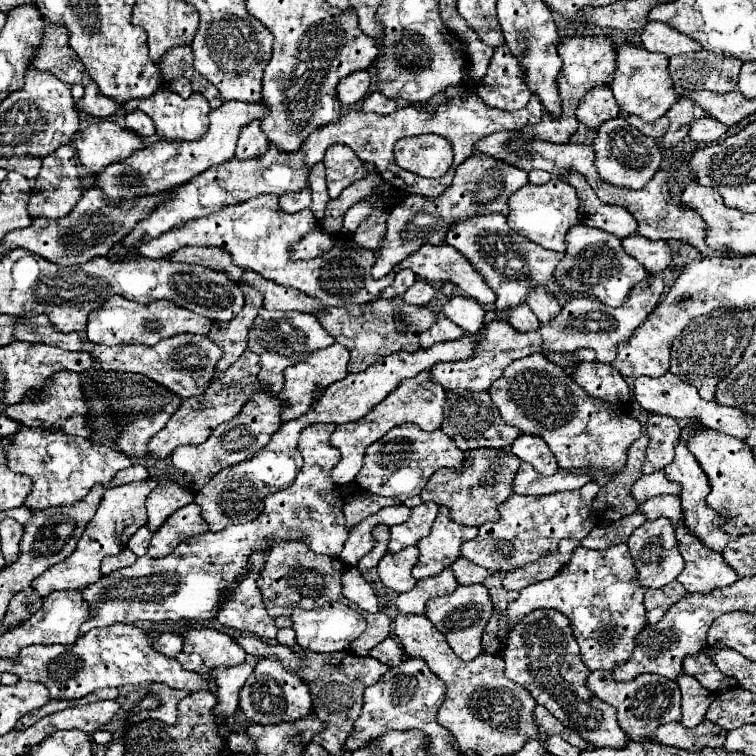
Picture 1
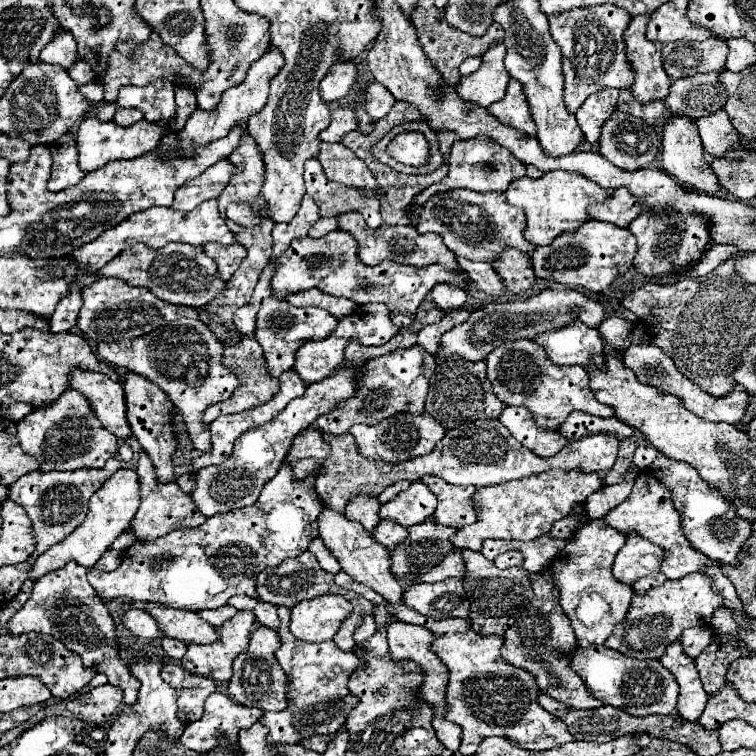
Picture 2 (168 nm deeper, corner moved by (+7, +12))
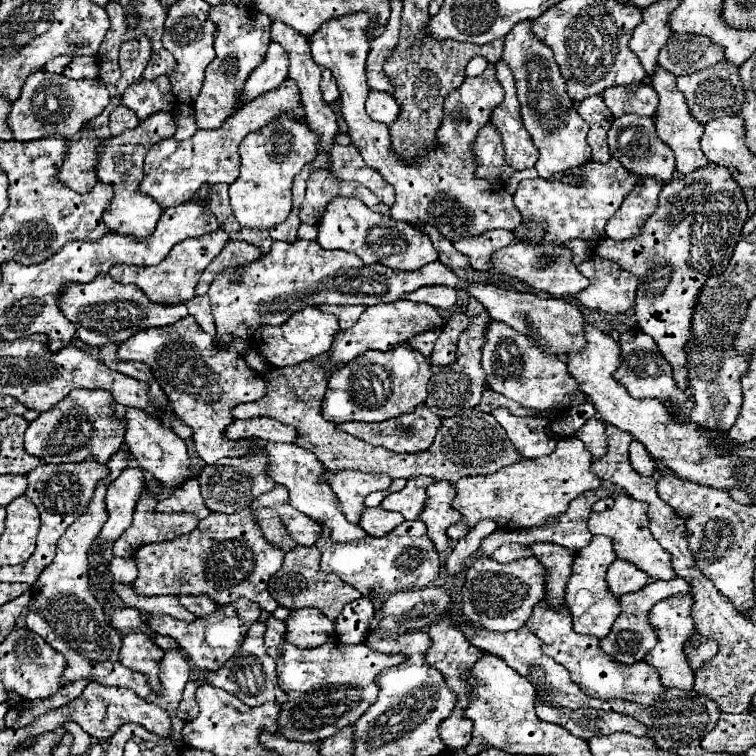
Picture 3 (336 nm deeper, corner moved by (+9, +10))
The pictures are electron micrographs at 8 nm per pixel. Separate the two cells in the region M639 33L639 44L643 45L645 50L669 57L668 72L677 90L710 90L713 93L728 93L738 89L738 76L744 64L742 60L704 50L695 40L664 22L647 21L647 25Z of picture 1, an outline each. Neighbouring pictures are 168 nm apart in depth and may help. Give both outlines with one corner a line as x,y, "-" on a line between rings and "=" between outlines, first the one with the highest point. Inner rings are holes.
647,21
647,25
639,33
639,44
648,52
673,57
677,54
703,51
703,47
695,40
664,22
=
703,49
669,57
668,72
677,90
728,93
738,89
743,64
738,58

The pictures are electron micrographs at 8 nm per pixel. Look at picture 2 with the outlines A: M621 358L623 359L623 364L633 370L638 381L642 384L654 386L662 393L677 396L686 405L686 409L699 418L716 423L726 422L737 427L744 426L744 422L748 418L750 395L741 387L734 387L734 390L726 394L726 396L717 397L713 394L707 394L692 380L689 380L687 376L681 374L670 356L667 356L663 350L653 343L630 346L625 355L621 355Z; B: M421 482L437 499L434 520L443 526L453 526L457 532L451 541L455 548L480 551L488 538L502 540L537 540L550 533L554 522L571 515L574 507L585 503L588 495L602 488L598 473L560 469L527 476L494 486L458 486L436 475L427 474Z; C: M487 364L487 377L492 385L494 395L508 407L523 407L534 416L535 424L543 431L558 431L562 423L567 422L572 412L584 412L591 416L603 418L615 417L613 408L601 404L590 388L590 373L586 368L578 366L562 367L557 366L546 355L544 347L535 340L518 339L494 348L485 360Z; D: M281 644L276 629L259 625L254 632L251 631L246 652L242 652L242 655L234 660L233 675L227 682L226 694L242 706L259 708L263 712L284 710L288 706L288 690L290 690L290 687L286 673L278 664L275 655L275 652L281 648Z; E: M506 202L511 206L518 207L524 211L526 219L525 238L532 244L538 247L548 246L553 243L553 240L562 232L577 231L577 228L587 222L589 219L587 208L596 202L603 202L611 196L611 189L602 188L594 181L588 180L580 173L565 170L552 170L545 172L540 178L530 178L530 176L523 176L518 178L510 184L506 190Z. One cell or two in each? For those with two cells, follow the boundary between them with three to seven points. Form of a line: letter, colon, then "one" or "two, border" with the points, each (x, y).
A: one
B: two, border (479, 487), (472, 496), (477, 513), (476, 518), (472, 523), (457, 529)
C: one
D: one
E: one

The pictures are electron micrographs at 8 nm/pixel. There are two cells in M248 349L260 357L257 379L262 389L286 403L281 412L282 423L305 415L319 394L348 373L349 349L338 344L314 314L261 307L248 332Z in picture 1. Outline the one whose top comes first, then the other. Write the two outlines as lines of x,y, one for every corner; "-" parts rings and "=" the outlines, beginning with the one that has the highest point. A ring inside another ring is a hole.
261,307
255,321
248,332
248,349
256,352
260,357
260,372
257,379
262,389
265,389
270,396
278,396
285,383
284,371
288,366
294,366
308,358
311,353
316,352
319,348
325,348
333,344
335,340
330,332
325,331
321,323
317,321
314,314
306,314
302,312
282,312
266,310
=
335,341
330,346
319,348
316,352
311,353
302,362
294,364
294,366
288,366
284,371
285,383
283,389
276,396
286,403
286,407
283,407
281,412
282,423
305,415
305,412
316,402
319,394
322,394
334,382
342,380
348,373
349,359
349,349

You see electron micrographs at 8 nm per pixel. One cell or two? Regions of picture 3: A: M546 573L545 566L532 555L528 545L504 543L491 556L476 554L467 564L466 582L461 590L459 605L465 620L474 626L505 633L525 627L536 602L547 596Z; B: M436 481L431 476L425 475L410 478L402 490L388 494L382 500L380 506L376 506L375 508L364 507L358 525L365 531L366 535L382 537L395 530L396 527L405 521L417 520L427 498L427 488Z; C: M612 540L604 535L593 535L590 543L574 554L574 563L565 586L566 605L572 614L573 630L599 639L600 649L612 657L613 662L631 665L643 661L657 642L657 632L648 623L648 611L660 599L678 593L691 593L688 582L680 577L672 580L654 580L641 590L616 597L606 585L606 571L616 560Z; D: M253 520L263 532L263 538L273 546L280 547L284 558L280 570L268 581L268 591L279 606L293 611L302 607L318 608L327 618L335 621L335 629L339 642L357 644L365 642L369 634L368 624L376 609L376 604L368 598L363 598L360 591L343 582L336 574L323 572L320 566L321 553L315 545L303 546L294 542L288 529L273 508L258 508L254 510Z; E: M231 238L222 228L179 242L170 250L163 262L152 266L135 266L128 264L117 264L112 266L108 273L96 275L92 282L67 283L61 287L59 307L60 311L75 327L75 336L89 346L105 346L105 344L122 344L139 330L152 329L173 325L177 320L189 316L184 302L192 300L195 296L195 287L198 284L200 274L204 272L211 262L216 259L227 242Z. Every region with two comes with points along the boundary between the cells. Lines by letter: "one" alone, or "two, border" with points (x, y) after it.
A: two, border (531, 555), (504, 563), (490, 557)
B: two, border (380, 505), (385, 509), (398, 512), (405, 520)
C: two, border (618, 597), (619, 614), (611, 624), (609, 631), (599, 639)
D: two, border (361, 597), (352, 599), (339, 612), (335, 620)
E: two, border (107, 274), (122, 283), (135, 285), (152, 301), (162, 304), (183, 303)

